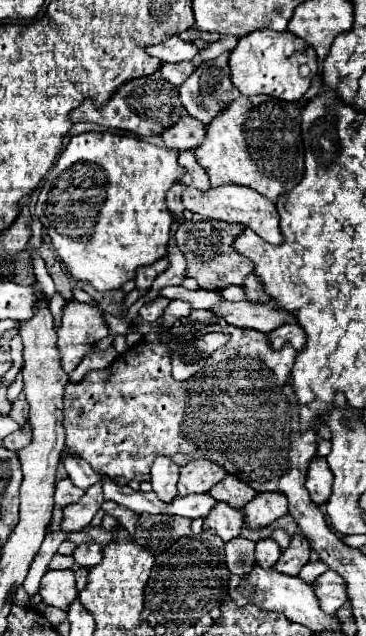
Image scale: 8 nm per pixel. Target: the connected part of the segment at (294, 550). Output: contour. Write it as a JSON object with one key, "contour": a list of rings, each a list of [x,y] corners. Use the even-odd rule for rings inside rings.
{"contour":[[[296,533],[290,541],[290,547],[282,553],[282,557],[274,565],[274,569],[282,571],[286,575],[298,575],[302,565],[308,563],[308,557],[310,557],[310,543],[304,535]]]}

